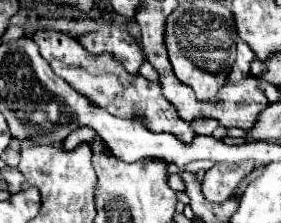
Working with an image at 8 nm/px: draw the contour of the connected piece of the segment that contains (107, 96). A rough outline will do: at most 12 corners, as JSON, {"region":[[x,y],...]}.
{"region":[[37,31],[51,69],[113,115],[147,129],[195,135],[159,83],[131,75],[75,37]]}

